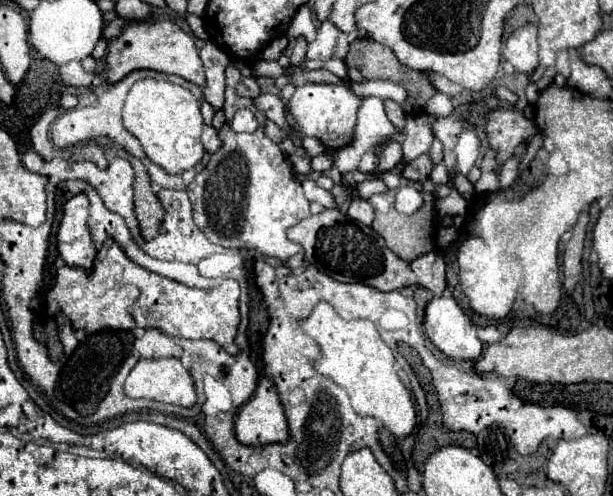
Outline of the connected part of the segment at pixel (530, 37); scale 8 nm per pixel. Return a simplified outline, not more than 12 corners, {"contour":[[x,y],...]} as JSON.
{"contour":[[516,28],[502,54],[518,72],[538,68],[538,28]]}

